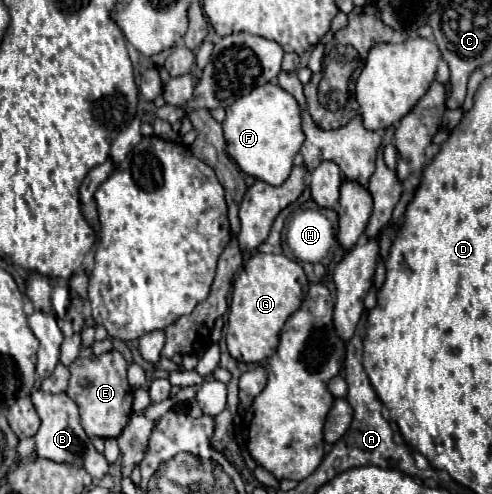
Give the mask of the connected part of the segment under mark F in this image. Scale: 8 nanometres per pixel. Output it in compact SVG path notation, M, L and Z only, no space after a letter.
M278 84L258 86L250 94L238 98L228 106L222 128L228 154L236 160L242 172L272 186L280 186L290 176L294 156L304 142L304 132L300 128L300 108L296 98L286 90L280 90Z

